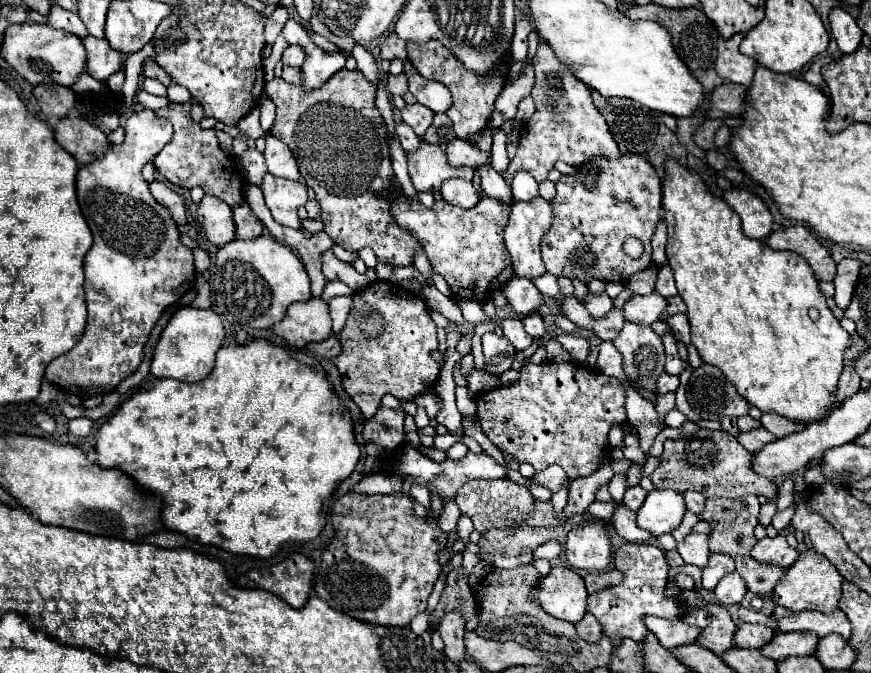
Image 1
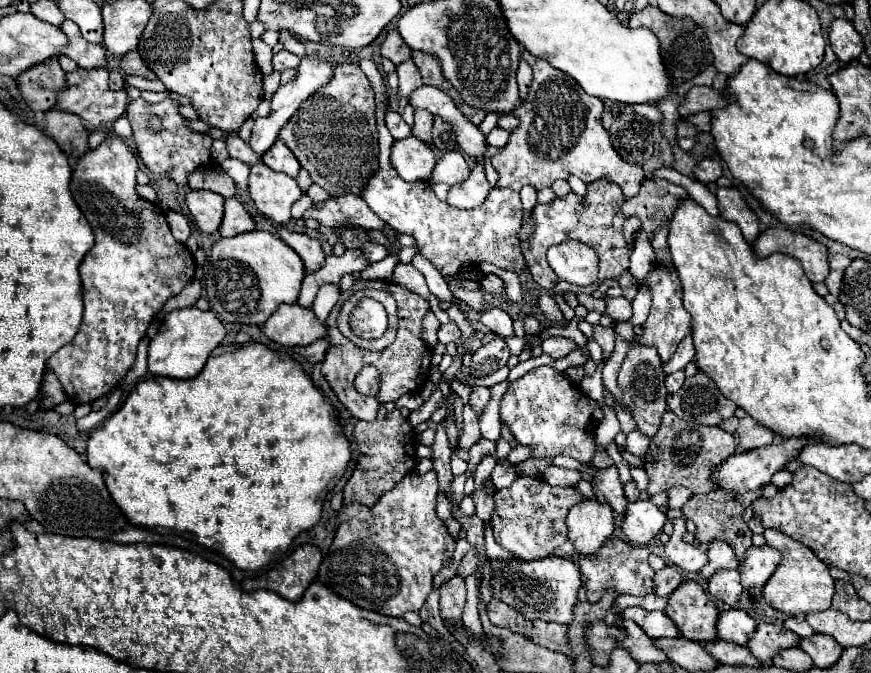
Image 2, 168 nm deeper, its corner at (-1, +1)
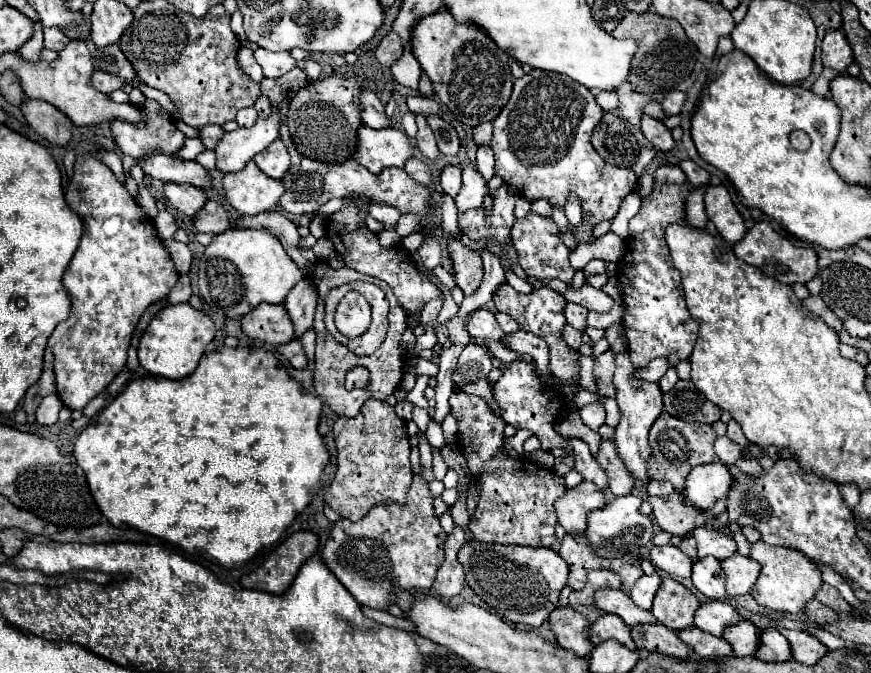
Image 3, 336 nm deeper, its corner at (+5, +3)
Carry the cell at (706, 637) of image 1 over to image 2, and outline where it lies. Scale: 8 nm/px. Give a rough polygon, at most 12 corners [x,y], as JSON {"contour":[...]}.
{"contour":[[697,582],[671,594],[665,614],[685,638],[717,640],[719,610]]}

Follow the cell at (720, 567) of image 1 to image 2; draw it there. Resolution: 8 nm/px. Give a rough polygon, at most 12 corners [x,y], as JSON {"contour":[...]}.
{"contour":[[723,540],[711,542],[703,578],[717,570],[737,570],[733,550]]}

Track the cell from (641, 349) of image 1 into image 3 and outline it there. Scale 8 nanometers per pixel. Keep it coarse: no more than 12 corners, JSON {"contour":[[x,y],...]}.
{"contour":[[627,352],[615,354],[621,420],[617,456],[629,476],[647,478],[647,434],[663,410],[657,384],[633,378]]}

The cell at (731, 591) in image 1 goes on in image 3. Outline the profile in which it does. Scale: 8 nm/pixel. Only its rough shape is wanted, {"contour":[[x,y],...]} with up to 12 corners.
{"contour":[[717,558],[693,564],[693,586],[711,600],[725,598]]}

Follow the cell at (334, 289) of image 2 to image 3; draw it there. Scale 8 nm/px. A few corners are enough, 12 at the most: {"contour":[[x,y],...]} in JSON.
{"contour":[[309,330],[303,338],[303,350],[313,362],[315,356],[315,332]]}

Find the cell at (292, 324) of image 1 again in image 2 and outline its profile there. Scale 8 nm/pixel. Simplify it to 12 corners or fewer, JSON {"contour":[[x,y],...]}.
{"contour":[[281,304],[261,330],[291,348],[327,336],[311,308]]}

